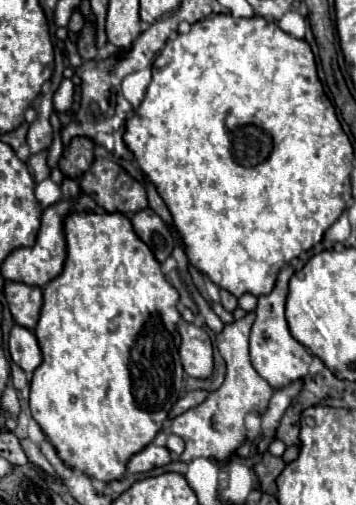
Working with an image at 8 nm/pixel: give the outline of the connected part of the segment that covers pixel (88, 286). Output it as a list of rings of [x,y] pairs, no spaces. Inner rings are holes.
[[[71,212],[65,222],[65,244],[67,244],[67,260],[63,264],[63,272],[53,278],[45,288],[43,288],[43,306],[41,306],[41,316],[35,326],[35,336],[39,340],[41,352],[43,352],[43,362],[37,366],[33,380],[31,380],[31,398],[29,398],[29,408],[35,418],[35,422],[41,426],[43,434],[47,440],[55,446],[57,454],[63,458],[63,462],[73,468],[81,470],[97,480],[119,480],[125,476],[125,464],[127,460],[143,450],[155,434],[161,430],[163,420],[169,416],[173,404],[177,402],[177,396],[181,394],[183,388],[183,368],[179,360],[179,346],[181,346],[181,336],[177,332],[177,322],[181,320],[181,314],[177,310],[179,302],[179,292],[165,280],[161,272],[161,264],[149,252],[149,246],[133,232],[131,220],[123,212]]]

